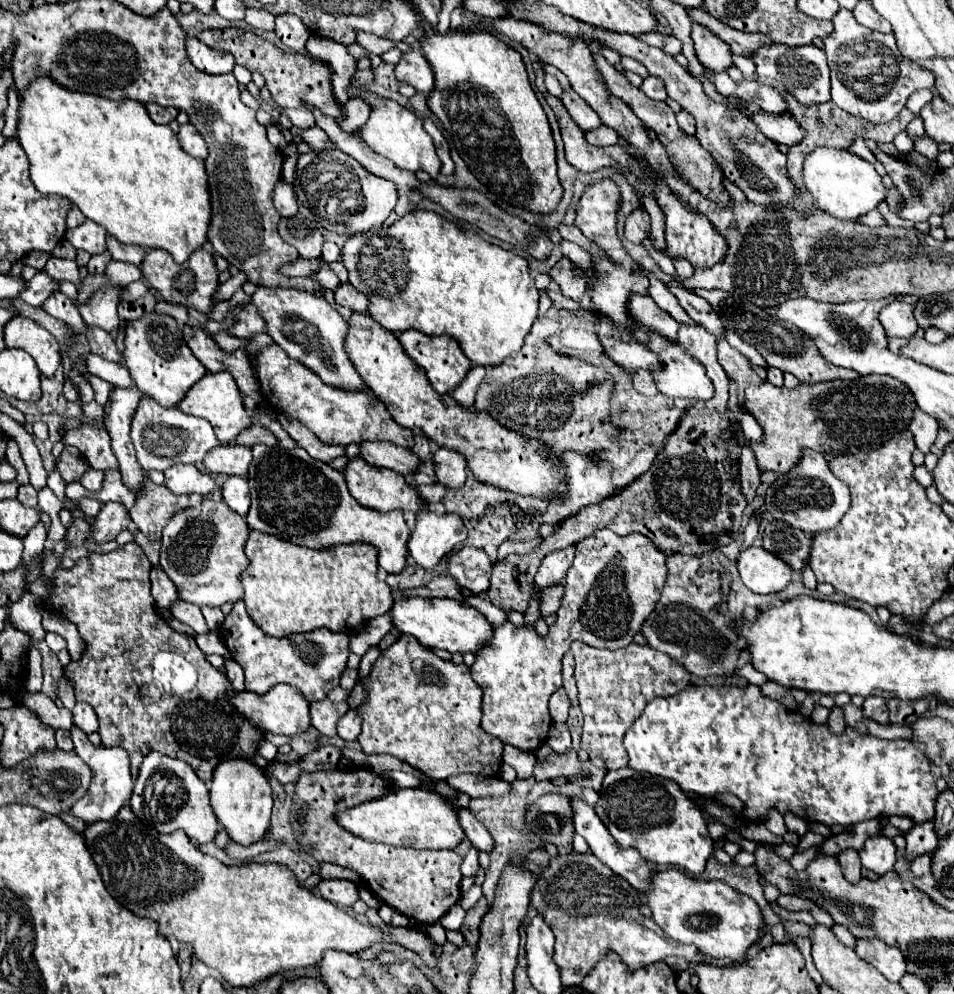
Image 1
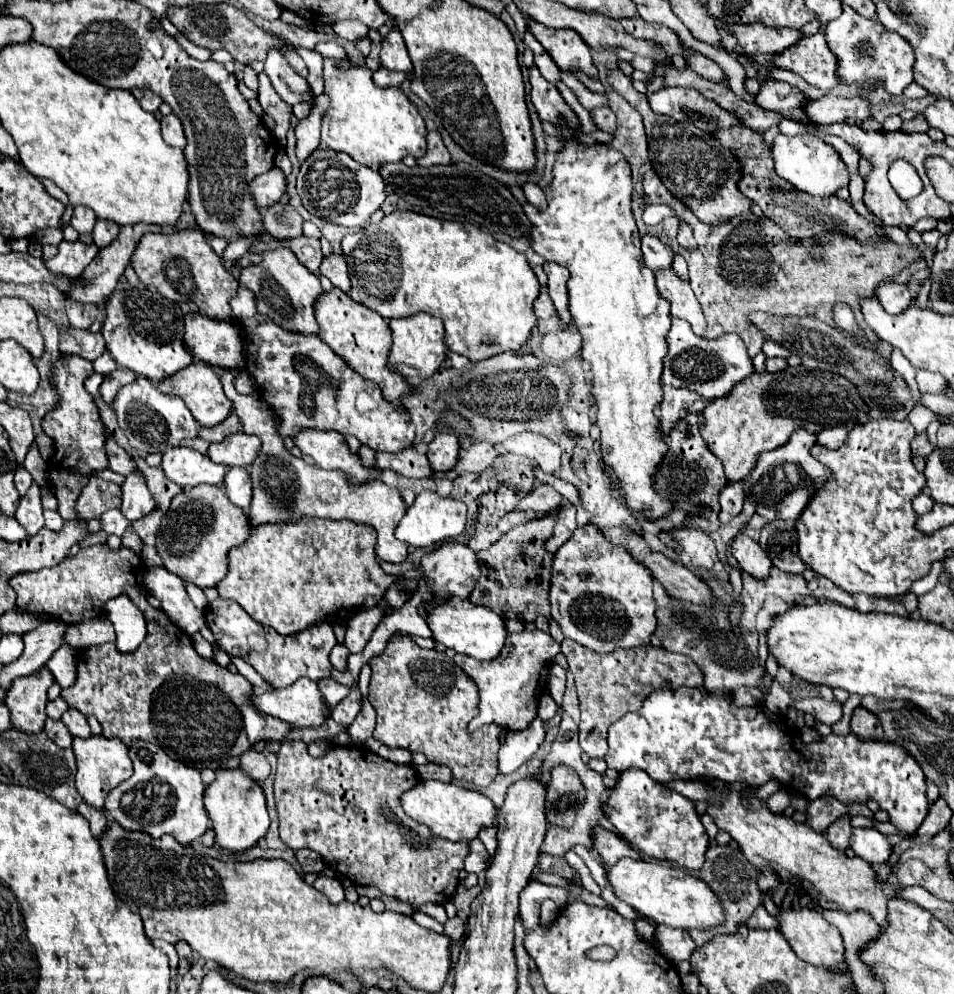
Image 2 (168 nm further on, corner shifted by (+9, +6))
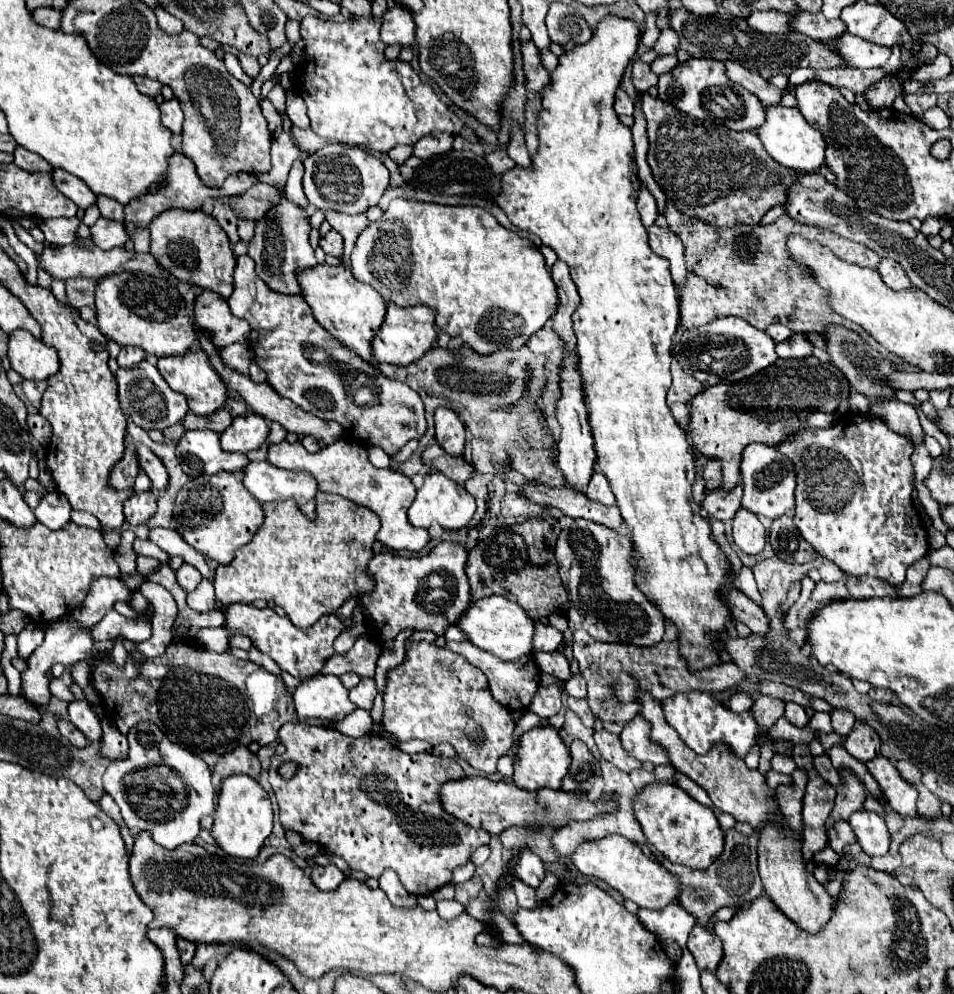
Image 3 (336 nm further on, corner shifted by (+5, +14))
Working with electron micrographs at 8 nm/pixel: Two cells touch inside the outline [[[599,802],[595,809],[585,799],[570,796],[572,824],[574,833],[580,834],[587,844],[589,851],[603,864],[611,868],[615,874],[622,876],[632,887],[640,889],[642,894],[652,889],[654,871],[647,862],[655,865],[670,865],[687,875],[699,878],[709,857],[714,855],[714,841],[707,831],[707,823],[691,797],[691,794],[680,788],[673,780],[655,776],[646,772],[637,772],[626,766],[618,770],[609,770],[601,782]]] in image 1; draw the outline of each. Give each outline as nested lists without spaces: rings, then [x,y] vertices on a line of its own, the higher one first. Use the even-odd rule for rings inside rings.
[[[626,766],[618,770],[609,770],[601,782],[599,802],[595,812],[613,836],[620,848],[635,848],[646,862],[655,865],[670,865],[687,875],[699,878],[709,857],[714,855],[714,841],[707,831],[707,823],[691,797],[691,794],[680,788],[673,780],[655,776],[646,772],[637,772]]]
[[[570,796],[570,807],[572,810],[572,824],[574,825],[574,833],[580,834],[587,844],[589,844],[589,851],[598,858],[603,864],[611,868],[615,874],[622,876],[624,880],[627,880],[632,887],[640,889],[642,894],[647,893],[652,889],[652,878],[654,871],[649,868],[646,860],[641,857],[639,852],[636,852],[635,848],[620,848],[616,844],[613,836],[609,834],[609,831],[602,823],[599,816],[597,816],[592,804],[588,804],[585,799],[578,798],[576,796]]]

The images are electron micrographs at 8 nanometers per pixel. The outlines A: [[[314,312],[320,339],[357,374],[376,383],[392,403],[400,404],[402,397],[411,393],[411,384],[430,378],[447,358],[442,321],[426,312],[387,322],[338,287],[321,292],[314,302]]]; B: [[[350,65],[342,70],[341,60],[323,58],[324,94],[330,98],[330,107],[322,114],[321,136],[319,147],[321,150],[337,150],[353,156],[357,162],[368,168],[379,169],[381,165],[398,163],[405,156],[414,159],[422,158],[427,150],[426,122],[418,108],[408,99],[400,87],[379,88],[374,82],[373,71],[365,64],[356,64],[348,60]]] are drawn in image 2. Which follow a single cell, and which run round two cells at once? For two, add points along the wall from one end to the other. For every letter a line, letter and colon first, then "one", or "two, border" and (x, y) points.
A: two, border (388, 322), (387, 326), (391, 337), (390, 347), (386, 354), (386, 364), (410, 384)
B: one

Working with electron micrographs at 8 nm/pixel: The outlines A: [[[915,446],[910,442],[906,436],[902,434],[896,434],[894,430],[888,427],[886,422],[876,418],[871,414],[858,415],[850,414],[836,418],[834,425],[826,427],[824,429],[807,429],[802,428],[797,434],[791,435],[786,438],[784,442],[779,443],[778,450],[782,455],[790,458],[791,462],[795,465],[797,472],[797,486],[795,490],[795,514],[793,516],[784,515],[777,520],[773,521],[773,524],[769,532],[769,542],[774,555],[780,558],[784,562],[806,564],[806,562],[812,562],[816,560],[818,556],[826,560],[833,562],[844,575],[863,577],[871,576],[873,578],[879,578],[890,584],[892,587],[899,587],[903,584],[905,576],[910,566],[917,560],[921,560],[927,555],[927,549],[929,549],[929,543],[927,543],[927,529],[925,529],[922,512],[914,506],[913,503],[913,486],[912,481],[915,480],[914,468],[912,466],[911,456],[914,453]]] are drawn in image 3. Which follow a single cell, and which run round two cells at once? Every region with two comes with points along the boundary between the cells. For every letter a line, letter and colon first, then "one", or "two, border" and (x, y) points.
A: two, border (792, 516), (795, 526), (803, 539), (819, 554)

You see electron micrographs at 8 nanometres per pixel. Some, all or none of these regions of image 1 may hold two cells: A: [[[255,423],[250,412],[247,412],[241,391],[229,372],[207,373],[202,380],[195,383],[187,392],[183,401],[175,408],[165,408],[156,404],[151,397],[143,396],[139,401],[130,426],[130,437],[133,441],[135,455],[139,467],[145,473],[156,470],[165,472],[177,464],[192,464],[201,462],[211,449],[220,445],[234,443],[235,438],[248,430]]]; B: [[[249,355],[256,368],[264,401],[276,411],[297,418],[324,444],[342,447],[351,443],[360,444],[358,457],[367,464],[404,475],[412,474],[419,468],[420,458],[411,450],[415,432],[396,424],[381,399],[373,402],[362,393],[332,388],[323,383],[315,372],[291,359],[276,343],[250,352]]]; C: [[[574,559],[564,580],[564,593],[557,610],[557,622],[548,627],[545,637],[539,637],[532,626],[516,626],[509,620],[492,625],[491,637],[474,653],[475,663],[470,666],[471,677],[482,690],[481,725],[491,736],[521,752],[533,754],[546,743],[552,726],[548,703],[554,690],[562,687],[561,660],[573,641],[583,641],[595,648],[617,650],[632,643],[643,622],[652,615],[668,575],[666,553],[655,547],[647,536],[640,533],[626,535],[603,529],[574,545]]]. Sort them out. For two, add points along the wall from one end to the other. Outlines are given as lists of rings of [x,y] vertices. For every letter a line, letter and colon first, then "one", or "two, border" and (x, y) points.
A: two, border (178, 406), (186, 414), (203, 417), (212, 426), (214, 435), (220, 444)
B: two, border (359, 443), (366, 440), (387, 440), (410, 449)
C: one

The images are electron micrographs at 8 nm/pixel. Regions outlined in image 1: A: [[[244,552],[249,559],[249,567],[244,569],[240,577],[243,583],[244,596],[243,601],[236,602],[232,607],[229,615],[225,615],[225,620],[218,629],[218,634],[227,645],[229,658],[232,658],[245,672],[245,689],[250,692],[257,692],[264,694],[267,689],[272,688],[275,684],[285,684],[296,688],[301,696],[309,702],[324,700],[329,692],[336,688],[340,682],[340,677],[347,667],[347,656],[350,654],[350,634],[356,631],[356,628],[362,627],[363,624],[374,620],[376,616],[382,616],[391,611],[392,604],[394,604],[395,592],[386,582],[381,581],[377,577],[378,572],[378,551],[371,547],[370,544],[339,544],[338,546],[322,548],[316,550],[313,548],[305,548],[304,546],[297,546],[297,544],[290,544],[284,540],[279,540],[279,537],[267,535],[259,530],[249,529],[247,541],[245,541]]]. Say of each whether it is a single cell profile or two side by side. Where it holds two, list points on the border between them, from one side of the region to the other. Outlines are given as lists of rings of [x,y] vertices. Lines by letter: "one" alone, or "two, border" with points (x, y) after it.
A: two, border (243, 601), (246, 614), (268, 635), (280, 637), (317, 628), (345, 631), (349, 634)

